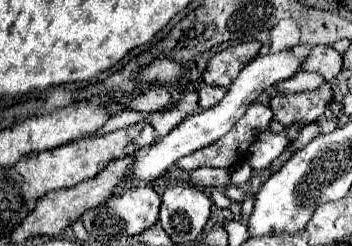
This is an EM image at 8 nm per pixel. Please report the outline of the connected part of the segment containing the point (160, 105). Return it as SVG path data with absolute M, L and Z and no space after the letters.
M155 86L151 90L147 90L145 94L139 94L137 98L129 100L125 106L139 110L139 112L149 112L149 114L161 112L161 110L173 108L173 96L167 90L163 90L161 86Z

